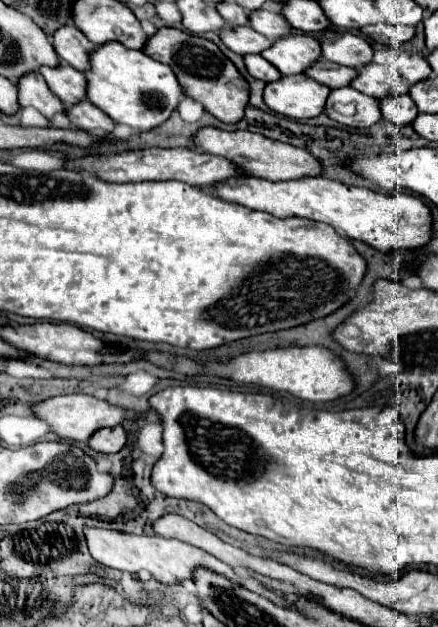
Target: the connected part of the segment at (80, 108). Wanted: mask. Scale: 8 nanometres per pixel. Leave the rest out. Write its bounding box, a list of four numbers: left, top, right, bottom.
[67,99,115,133]

